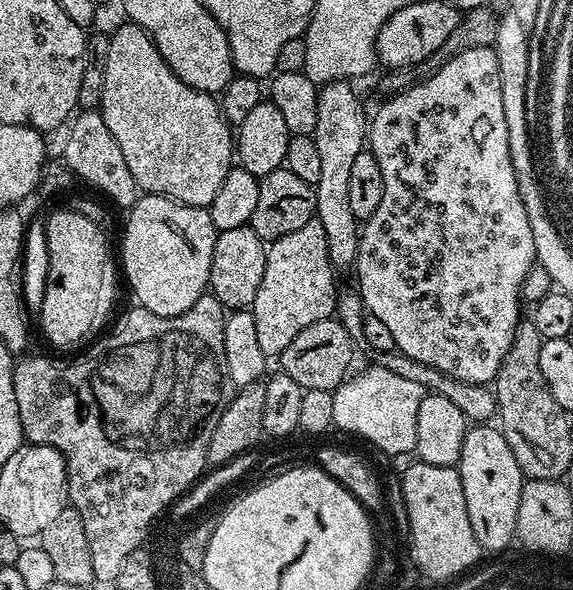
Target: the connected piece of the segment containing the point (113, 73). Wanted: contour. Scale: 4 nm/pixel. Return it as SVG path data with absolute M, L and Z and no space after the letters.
M128 21L122 23L122 27L111 31L109 48L105 54L105 80L99 104L103 121L107 125L107 129L111 129L111 137L115 137L115 141L119 141L119 149L123 153L123 158L127 160L127 169L131 169L131 177L135 177L137 186L142 192L151 195L165 195L169 199L176 199L178 203L186 203L192 207L208 207L211 201L215 201L215 193L219 193L219 185L223 185L223 177L227 177L230 167L235 163L235 135L222 112L221 104L207 92L196 91L191 89L191 85L179 81L179 77L175 77L175 73L169 68L167 61L163 61L159 49L155 49L151 37L142 27Z

